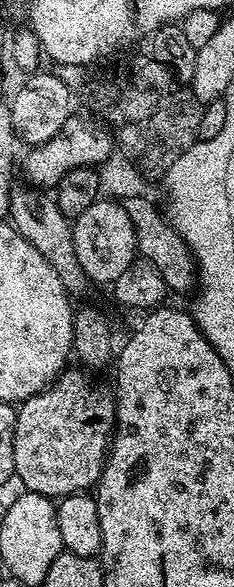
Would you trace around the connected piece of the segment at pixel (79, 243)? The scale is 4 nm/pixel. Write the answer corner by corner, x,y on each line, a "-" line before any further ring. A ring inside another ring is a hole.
101,200
86,208
86,212
72,222
72,251
93,283
115,284
118,276
122,276
122,272
138,258
134,226
123,205
116,200

